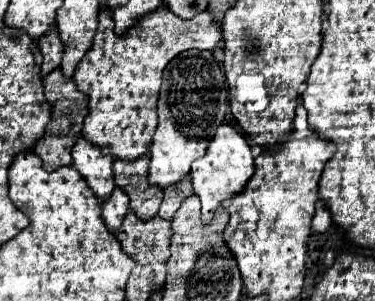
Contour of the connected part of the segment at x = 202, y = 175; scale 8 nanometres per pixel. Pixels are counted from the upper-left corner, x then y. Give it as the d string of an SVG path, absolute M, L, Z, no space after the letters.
M221 124L219 132L215 134L215 140L211 140L207 154L199 160L195 160L193 170L191 170L191 182L193 190L201 200L201 220L203 224L209 224L213 220L215 210L229 198L237 196L243 192L245 184L255 172L255 162L251 148L245 140L245 136L231 124Z

